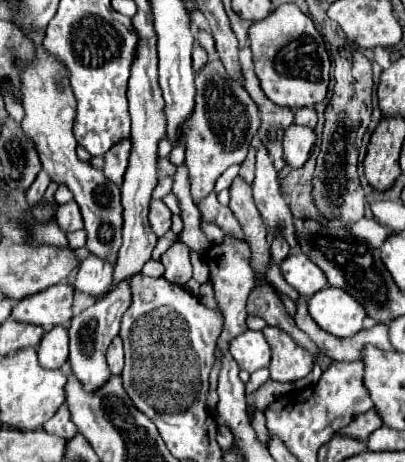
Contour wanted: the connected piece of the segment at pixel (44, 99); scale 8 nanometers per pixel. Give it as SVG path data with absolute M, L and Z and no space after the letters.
M31 34L31 40L37 44L37 58L33 64L25 66L21 72L23 80L23 108L25 118L21 122L23 132L35 142L37 154L41 158L43 170L59 184L67 184L73 192L75 202L81 208L85 220L87 242L85 248L97 258L115 264L121 248L123 232L123 206L121 192L115 182L111 182L101 170L95 170L91 164L85 164L75 154L73 138L73 118L75 118L75 98L69 86L69 74L53 56L41 48L43 34Z

